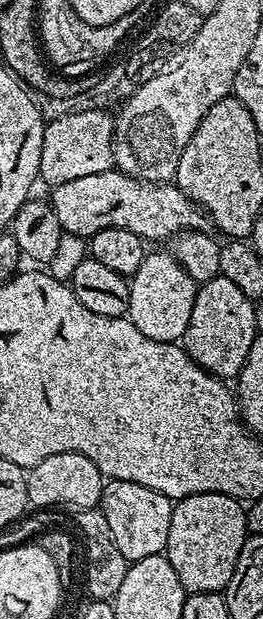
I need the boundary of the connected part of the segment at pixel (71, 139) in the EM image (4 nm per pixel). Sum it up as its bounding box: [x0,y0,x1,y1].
[38,109,114,187]

